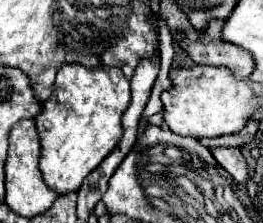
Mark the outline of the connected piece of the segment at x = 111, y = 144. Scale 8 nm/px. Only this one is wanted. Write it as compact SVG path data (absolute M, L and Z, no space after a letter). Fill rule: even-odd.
M65 63L61 67L53 93L43 103L45 111L35 117L41 139L39 167L53 191L77 191L83 179L117 147L123 137L121 117L129 101L129 79L119 67L83 67L79 63Z

